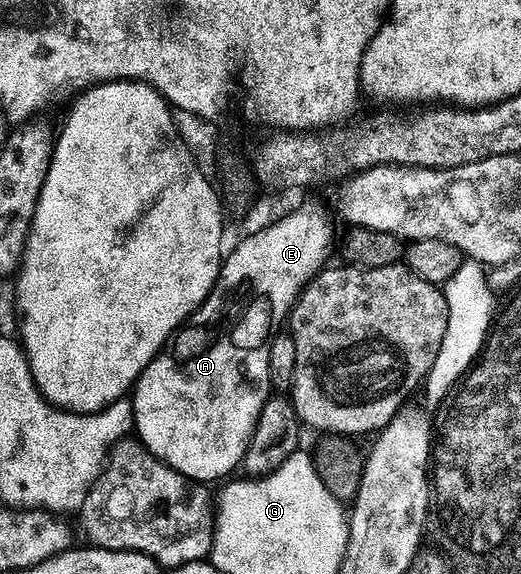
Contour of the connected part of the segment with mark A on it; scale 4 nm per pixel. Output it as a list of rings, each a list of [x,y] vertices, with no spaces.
[[[216,280],[207,299],[198,307],[202,315],[194,312],[192,324],[181,328],[173,336],[168,349],[163,350],[140,373],[132,388],[132,414],[134,431],[143,447],[148,451],[160,453],[162,462],[174,471],[180,472],[187,481],[209,484],[210,479],[225,480],[230,470],[241,464],[246,455],[246,447],[250,443],[252,433],[256,429],[256,421],[260,417],[260,409],[268,406],[272,388],[269,379],[269,347],[266,339],[262,343],[234,343],[234,327],[238,327],[238,319],[234,319],[234,295],[230,295],[230,287]]]

